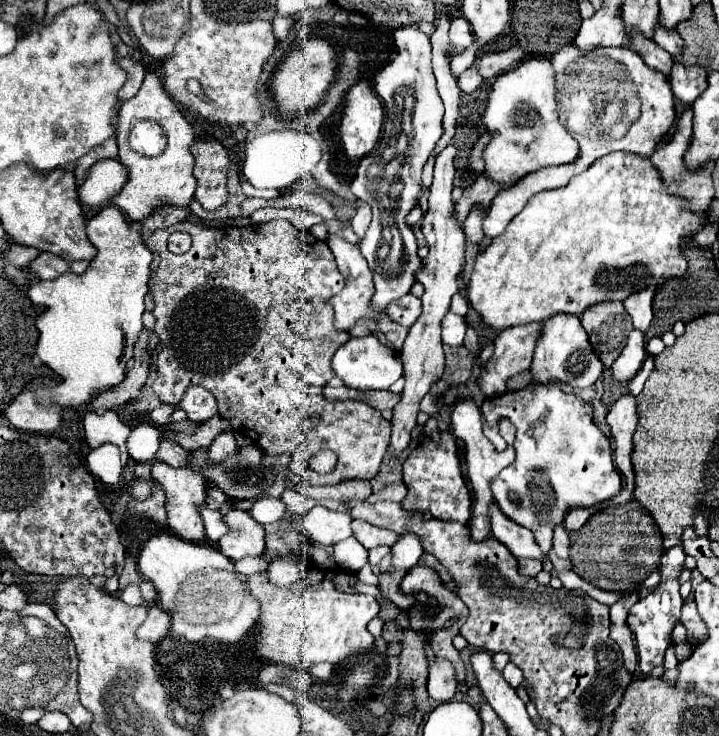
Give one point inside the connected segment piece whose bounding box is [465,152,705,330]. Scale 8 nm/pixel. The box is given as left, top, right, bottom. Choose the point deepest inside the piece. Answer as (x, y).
(614, 229)

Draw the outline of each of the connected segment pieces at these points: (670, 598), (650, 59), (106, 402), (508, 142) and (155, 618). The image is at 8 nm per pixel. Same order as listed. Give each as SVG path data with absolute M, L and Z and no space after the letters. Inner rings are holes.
M677 544L673 548L669 548L663 558L661 558L661 584L657 586L655 594L645 596L643 600L639 600L627 616L627 626L631 628L633 636L635 636L635 648L637 648L637 658L639 658L639 670L643 676L647 676L655 666L663 666L665 660L665 652L667 648L673 644L671 640L671 632L673 628L681 622L681 606L683 606L683 598L679 596L679 582L677 576L683 570L681 564L685 560L685 552L683 546Z
M641 44L641 54L639 54L639 56L643 58L643 62L645 62L649 68L665 74L667 80L669 80L673 60L671 60L671 56L669 56L663 48L657 48L657 44Z
M141 330L141 336L135 342L135 356L133 356L135 364L133 364L133 368L127 372L125 380L119 386L101 392L91 402L93 412L101 414L101 412L113 410L121 404L129 404L129 402L135 402L135 400L145 396L145 384L147 384L147 376L149 376L149 368L151 368L151 356L147 352L149 336L151 336L149 330Z
M539 56L529 58L515 70L501 74L497 78L497 82L493 84L493 90L489 92L489 98L487 98L487 110L483 114L485 128L493 134L493 138L483 152L483 158L485 158L485 172L489 172L489 176L497 176L497 180L501 180L503 188L515 184L519 180L519 176L525 176L531 170L567 164L577 158L577 140L573 136L569 136L569 132L559 122L555 94L557 94L557 90L555 90L553 64L549 58L539 58ZM531 110L537 114L537 118L533 122L523 124L521 116L527 116Z
M157 604L149 606L149 616L147 616L147 620L139 626L137 638L155 644L155 642L159 642L167 632L169 632L169 614L167 614L167 612L161 612L161 608L159 608Z

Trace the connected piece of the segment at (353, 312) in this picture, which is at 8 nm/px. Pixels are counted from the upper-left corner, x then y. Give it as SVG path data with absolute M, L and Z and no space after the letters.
M327 234L325 236L325 242L329 246L329 250L333 252L335 256L335 262L337 262L337 270L343 274L345 278L345 288L343 292L339 292L331 304L335 308L335 330L349 330L359 318L371 318L375 320L377 318L377 312L371 312L371 296L375 292L375 286L373 286L373 274L367 266L367 260L361 256L359 248L357 246L351 246L349 242L345 242L341 236L337 234Z

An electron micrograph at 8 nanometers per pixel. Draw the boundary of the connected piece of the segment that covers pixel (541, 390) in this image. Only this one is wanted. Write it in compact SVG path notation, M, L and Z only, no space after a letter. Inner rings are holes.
M531 384L525 390L507 392L501 396L495 396L491 400L483 402L483 432L485 436L495 444L497 452L503 452L507 448L507 442L499 434L499 420L509 418L511 424L517 428L517 436L513 442L515 448L515 462L499 472L499 476L493 480L493 496L497 500L497 506L501 512L517 522L519 526L525 526L533 532L535 542L541 546L543 552L551 550L553 540L553 528L563 522L569 508L575 506L593 506L599 502L605 502L613 498L621 490L621 478L613 464L613 454L609 446L609 438L597 428L593 422L593 408L579 400L573 394L565 394L557 386L543 386L543 384ZM517 492L521 496L521 506L515 506L509 502L507 494Z

